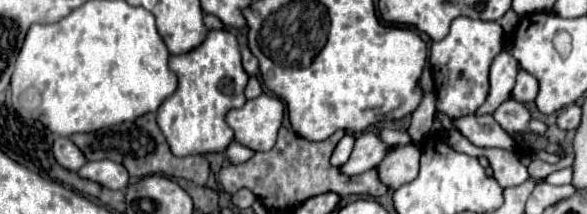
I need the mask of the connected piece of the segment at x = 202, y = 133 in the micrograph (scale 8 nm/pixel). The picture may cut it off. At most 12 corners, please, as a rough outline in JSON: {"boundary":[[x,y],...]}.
{"boundary":[[209,29],[171,55],[157,109],[173,155],[225,151],[247,101],[235,35]]}

